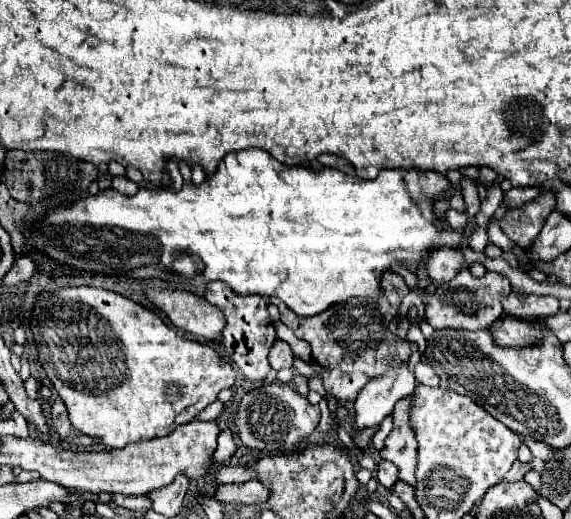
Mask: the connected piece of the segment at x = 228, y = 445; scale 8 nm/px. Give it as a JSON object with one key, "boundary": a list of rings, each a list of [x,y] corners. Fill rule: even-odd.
{"boundary":[[[227,427],[223,429],[223,433],[219,435],[219,445],[217,445],[217,453],[215,453],[215,459],[217,459],[217,465],[221,465],[225,459],[229,459],[233,453],[237,451],[237,443],[235,443],[235,433]]]}

